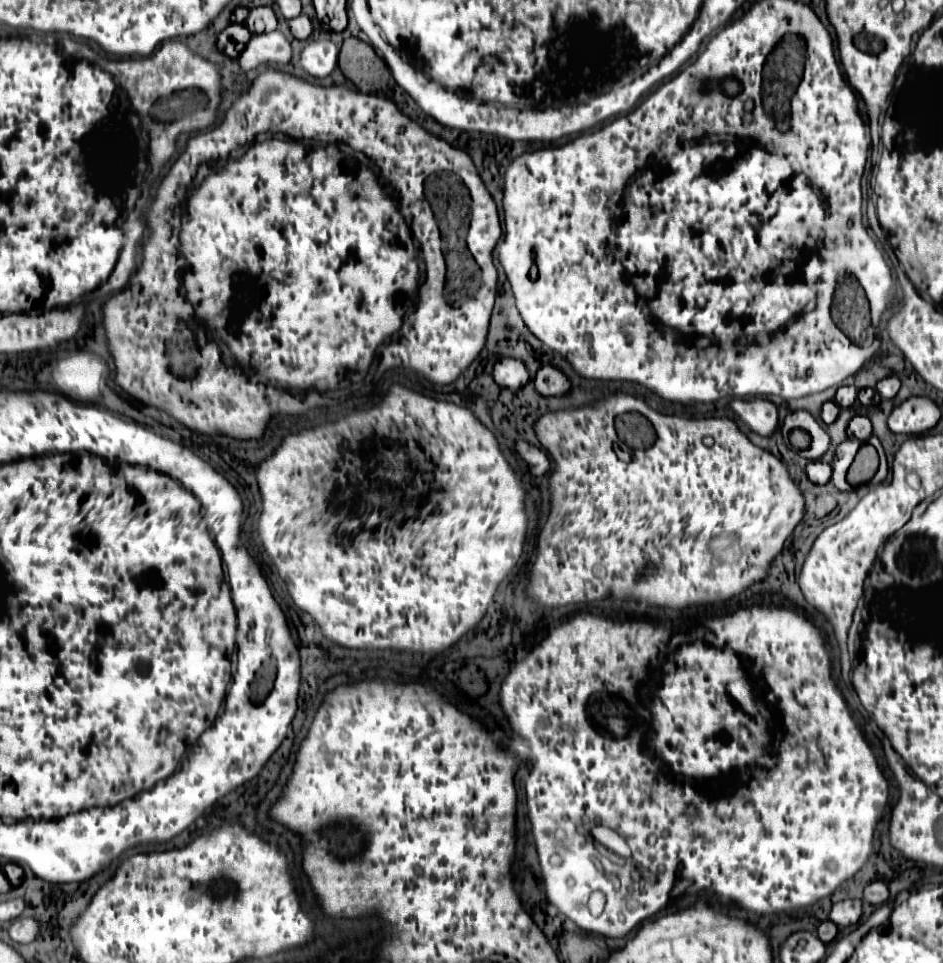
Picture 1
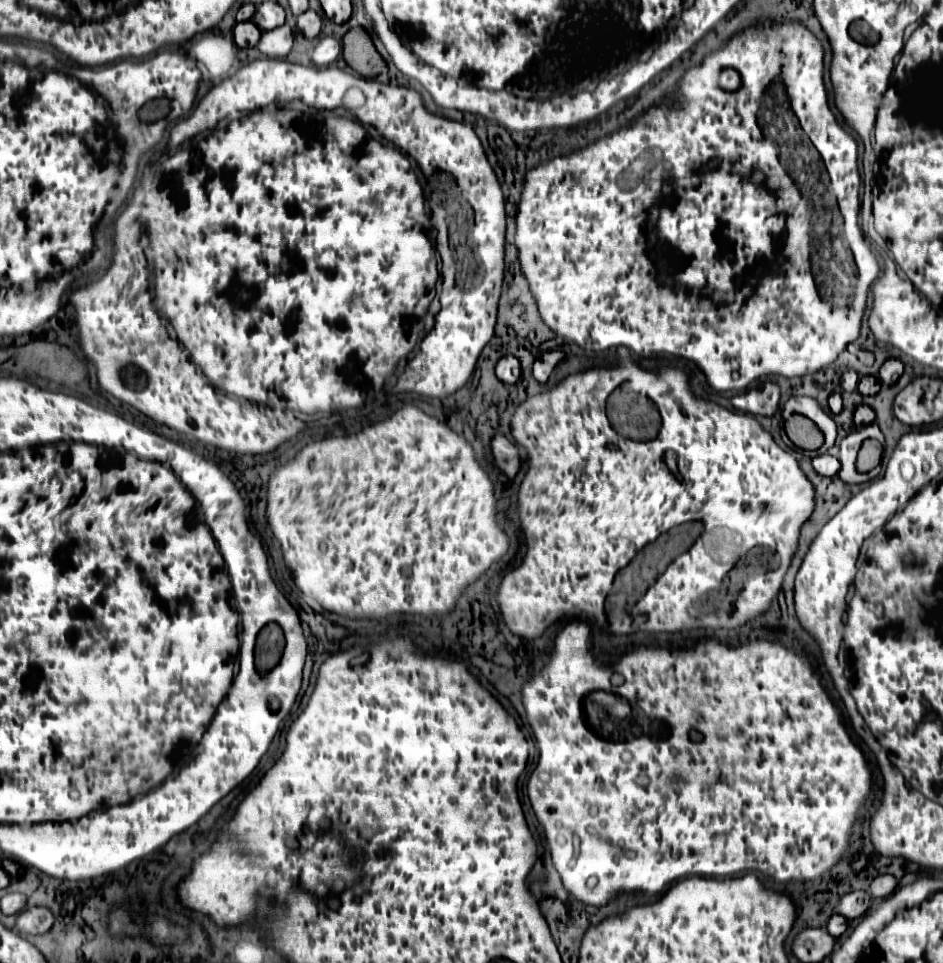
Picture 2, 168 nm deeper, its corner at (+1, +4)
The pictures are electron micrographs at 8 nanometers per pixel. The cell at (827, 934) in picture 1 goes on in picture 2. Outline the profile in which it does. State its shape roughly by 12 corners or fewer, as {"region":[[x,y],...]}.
{"region":[[834,914],[828,922],[828,932],[834,938],[842,936],[848,920]]}

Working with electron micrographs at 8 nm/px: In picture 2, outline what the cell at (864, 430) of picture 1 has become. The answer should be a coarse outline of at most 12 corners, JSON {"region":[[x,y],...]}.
{"region":[[860,404],[854,412],[858,428],[874,422],[874,410]]}

